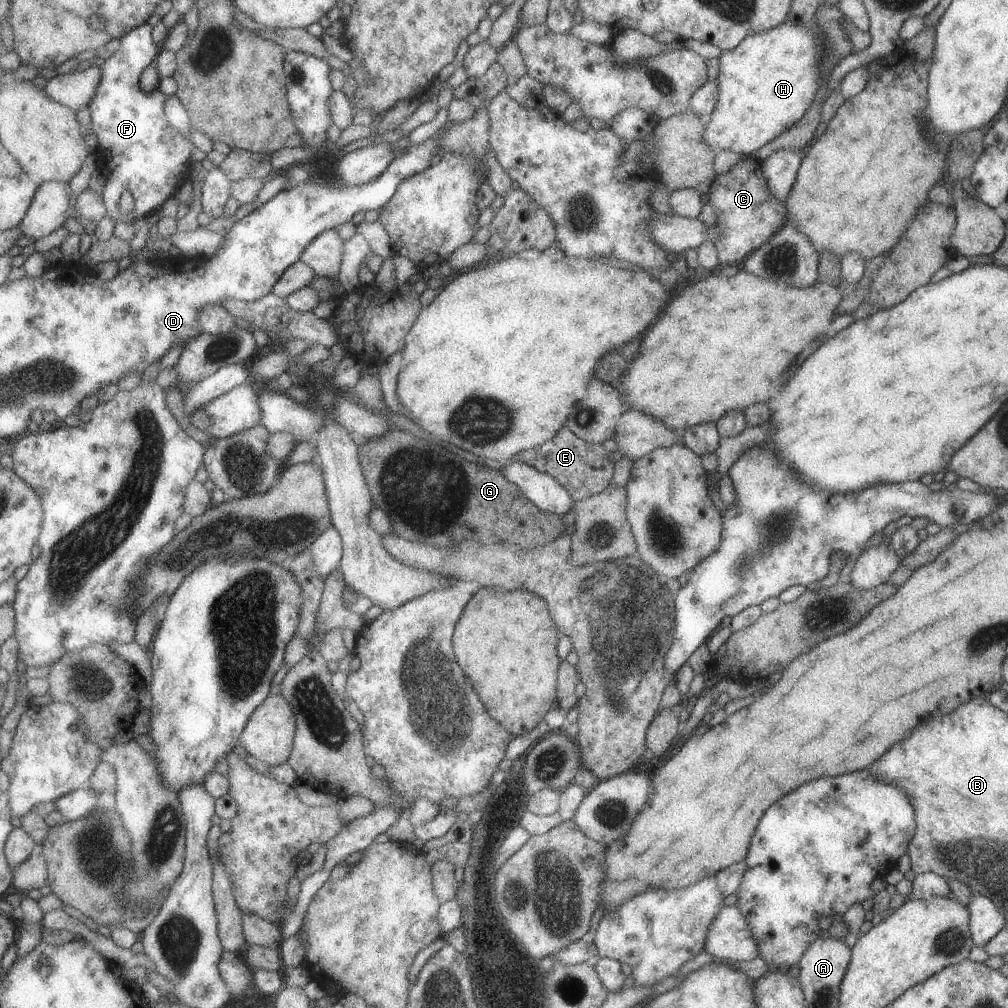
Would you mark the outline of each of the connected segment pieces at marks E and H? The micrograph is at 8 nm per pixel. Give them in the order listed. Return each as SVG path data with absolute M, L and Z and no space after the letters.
M564 427L553 440L522 452L517 459L553 475L576 501L582 501L609 488L615 468L610 460L610 453L600 443L585 442L568 427Z
M812 20L809 24L786 22L767 32L746 36L736 48L722 52L715 81L719 91L717 102L702 134L703 142L716 154L730 150L744 157L760 151L760 148L791 128L809 110L819 92L822 50L823 35Z

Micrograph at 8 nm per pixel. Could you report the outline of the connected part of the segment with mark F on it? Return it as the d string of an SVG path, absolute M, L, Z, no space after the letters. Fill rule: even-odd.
M143 25L121 40L120 49L112 54L102 66L103 80L97 96L91 103L94 141L113 155L112 176L105 191L105 204L109 216L118 223L132 223L152 215L163 205L177 197L182 184L191 178L194 171L192 154L195 142L169 128L166 94L159 90L152 93L141 86L142 76L162 52L155 40L155 26ZM124 192L130 192L135 200L135 209L130 214L122 212L120 200Z

